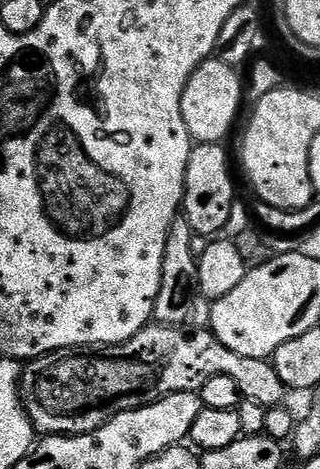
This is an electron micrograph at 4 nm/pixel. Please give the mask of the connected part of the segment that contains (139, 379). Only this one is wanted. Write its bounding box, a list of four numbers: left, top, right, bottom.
[25,322,288,436]

